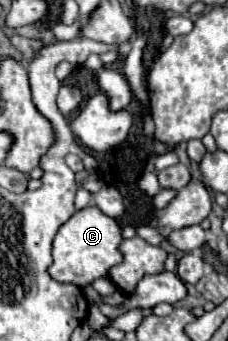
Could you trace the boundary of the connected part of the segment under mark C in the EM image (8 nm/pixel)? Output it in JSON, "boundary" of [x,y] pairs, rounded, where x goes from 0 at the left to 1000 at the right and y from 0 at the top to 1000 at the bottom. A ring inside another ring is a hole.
{"boundary":[[[408,601],[329,619],[329,630],[259,666],[232,701],[232,771],[215,783],[215,806],[250,830],[320,830],[338,842],[382,842],[417,818],[461,812],[496,777],[522,777],[539,765],[522,742],[531,707],[531,666],[496,636],[469,636]]]}

